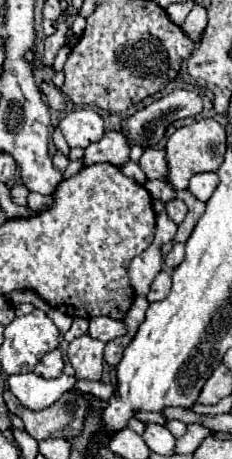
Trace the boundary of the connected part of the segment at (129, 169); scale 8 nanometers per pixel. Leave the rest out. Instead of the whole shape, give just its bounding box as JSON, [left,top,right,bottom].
[120,161,148,185]

